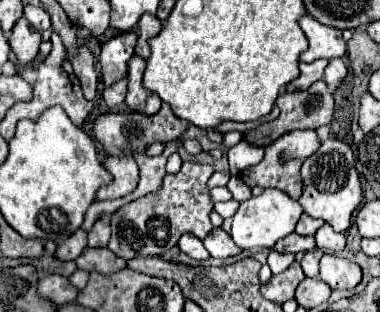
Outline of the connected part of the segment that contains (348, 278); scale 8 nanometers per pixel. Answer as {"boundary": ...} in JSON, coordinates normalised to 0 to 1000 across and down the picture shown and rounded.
{"boundary":[[[853,814],[842,833],[842,891],[874,929],[916,929],[937,923],[953,897],[953,859],[911,827]]]}

